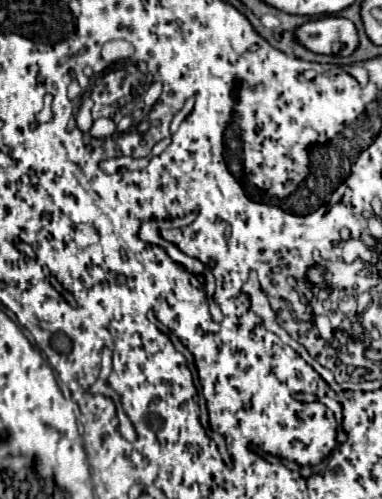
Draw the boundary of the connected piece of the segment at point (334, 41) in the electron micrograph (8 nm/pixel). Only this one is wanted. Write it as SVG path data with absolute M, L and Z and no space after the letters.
M322 17L308 21L296 31L298 41L314 53L350 57L358 45L358 31L350 19L344 17Z

